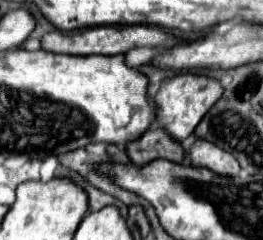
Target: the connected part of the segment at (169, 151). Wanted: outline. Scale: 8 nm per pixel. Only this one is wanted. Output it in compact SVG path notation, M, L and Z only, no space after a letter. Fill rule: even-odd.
M150 128L140 140L128 144L128 156L136 166L146 166L156 158L182 164L186 160L186 148L166 134L164 128Z

